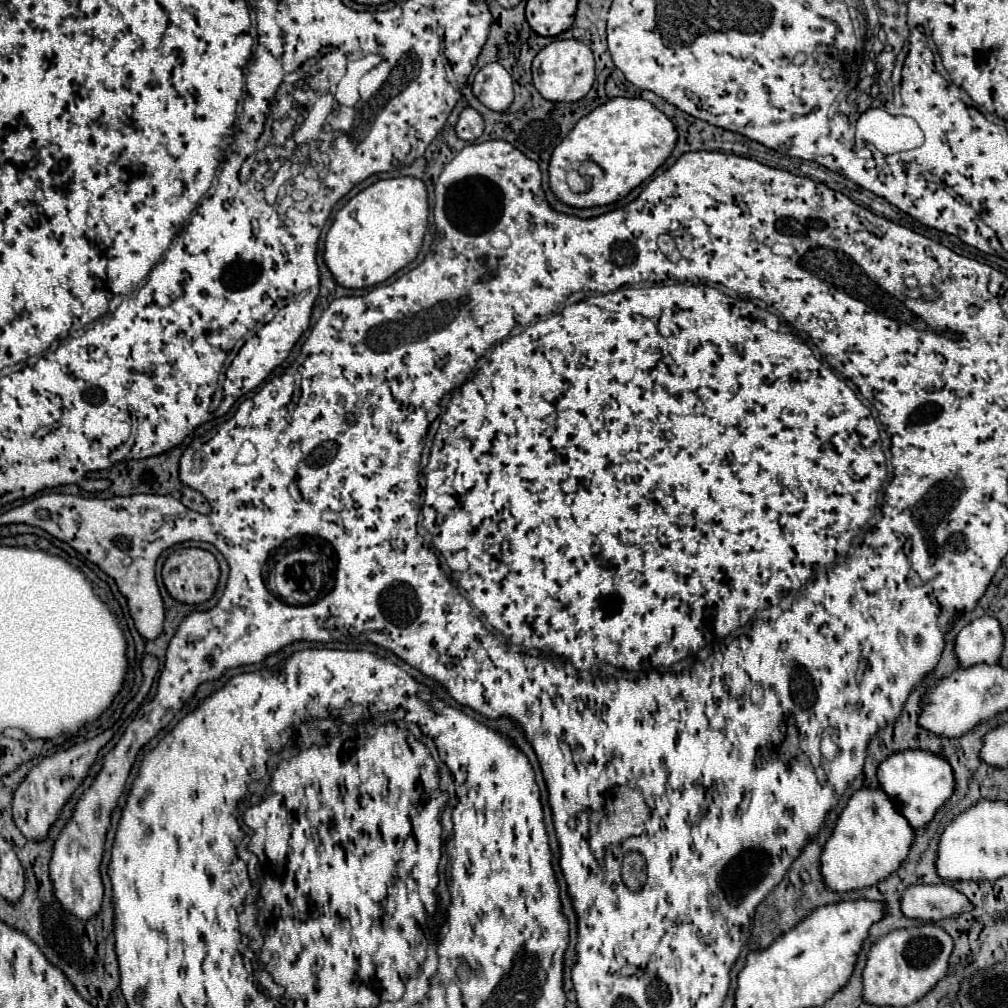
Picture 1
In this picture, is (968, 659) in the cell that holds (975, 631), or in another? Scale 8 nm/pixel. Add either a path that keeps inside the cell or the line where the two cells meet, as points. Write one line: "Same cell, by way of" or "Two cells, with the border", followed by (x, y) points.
Same cell, by way of (969, 645)

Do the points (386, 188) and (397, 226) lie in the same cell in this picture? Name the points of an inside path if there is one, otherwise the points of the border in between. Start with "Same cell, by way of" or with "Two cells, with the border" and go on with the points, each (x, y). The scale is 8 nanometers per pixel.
Same cell, by way of (393, 206)

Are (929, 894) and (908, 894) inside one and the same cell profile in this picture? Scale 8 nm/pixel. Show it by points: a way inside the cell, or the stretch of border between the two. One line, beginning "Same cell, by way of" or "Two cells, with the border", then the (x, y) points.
Same cell, by way of (918, 893)

